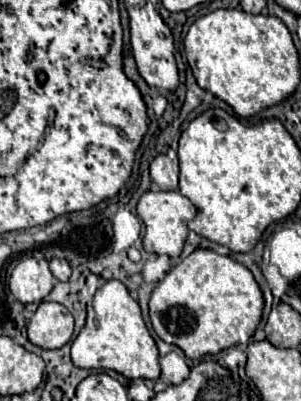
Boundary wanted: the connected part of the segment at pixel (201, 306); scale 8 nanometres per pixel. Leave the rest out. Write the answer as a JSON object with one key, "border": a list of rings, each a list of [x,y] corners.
{"border":[[[198,248],[158,282],[150,298],[150,320],[164,342],[176,344],[196,360],[230,346],[246,346],[262,320],[262,308],[262,292],[244,264]]]}

